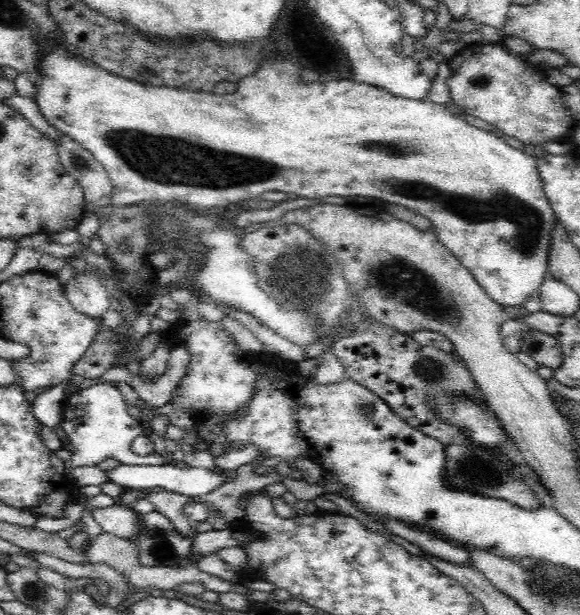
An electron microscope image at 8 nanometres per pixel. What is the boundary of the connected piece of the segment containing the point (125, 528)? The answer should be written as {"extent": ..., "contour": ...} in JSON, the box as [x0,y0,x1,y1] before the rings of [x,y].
{"extent":[92,504,141,539],"contour":[[[114,504],[96,508],[92,516],[102,526],[103,533],[110,533],[123,539],[133,539],[138,534],[137,530],[141,528],[141,514],[134,511],[131,506]]]}

